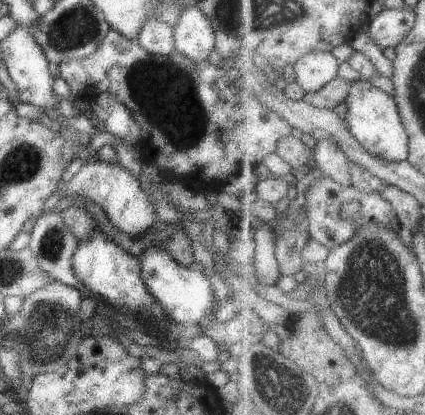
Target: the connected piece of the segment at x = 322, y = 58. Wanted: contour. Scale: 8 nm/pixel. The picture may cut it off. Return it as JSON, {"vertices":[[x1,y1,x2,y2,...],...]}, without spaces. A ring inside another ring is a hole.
{"vertices":[[331,52,309,53,295,66,297,81,307,93,320,91,339,78,341,65,342,62]]}

